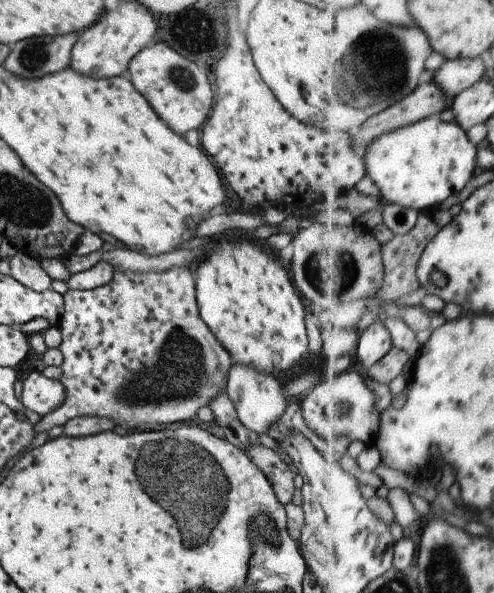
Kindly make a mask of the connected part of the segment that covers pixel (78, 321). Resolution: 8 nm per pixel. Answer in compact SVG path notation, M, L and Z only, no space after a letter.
M172 267L170 269L166 269L160 272L148 271L145 273L139 273L130 270L120 270L114 269L112 271L111 279L102 286L85 290L85 291L73 291L68 289L63 295L63 308L60 315L60 318L56 324L56 328L60 331L61 341L57 346L60 349L62 355L62 362L60 363L60 368L62 373L60 375L59 381L63 384L65 388L65 399L63 403L59 405L58 408L55 408L52 412L49 412L47 415L41 416L35 425L32 425L35 428L35 434L37 434L41 430L48 431L53 426L63 425L66 421L76 417L106 417L114 419L117 424L119 422L126 422L126 426L138 426L138 422L142 422L142 424L174 424L174 422L186 422L186 420L191 420L196 417L197 410L200 407L206 406L209 403L210 399L213 399L222 389L225 388L225 382L228 378L229 368L232 364L231 356L227 353L227 350L216 340L216 337L212 334L212 331L203 323L203 320L200 318L197 304L195 301L195 280L192 279L190 275L190 271L188 271L187 267Z

